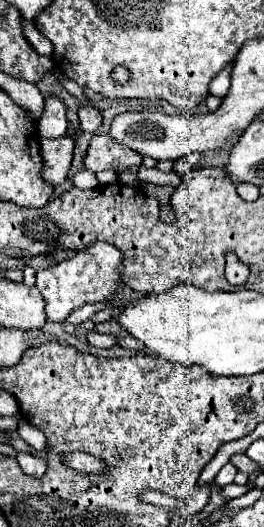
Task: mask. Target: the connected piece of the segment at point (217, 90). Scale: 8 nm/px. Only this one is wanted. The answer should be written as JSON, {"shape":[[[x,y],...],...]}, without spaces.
{"shape":[[[232,65],[224,67],[210,83],[210,93],[216,95],[216,97],[224,97],[230,89],[230,71],[232,71]]]}

